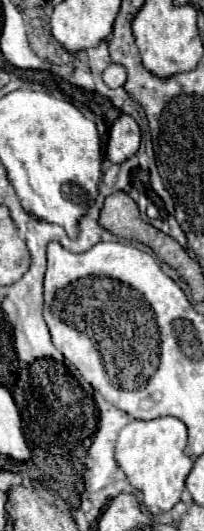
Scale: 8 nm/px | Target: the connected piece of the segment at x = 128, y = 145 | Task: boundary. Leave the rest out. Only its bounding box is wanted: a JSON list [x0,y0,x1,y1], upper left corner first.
[106,115,140,163]

